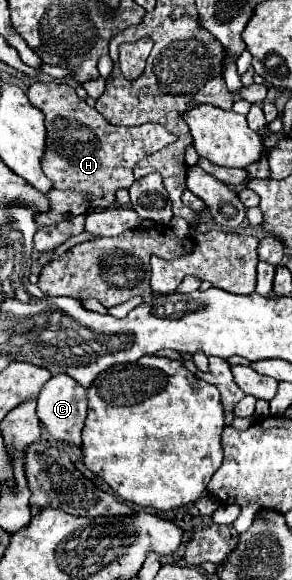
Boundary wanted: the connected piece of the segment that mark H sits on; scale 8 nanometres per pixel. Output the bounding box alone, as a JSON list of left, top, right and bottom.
[27,83,175,207]

